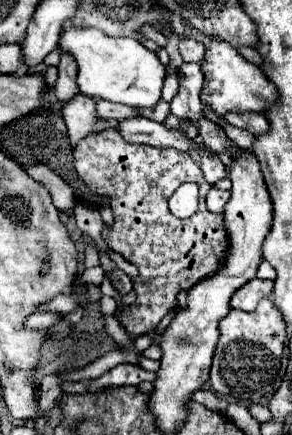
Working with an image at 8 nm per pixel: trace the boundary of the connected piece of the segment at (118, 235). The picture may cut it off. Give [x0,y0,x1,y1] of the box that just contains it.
[74,128,228,338]

